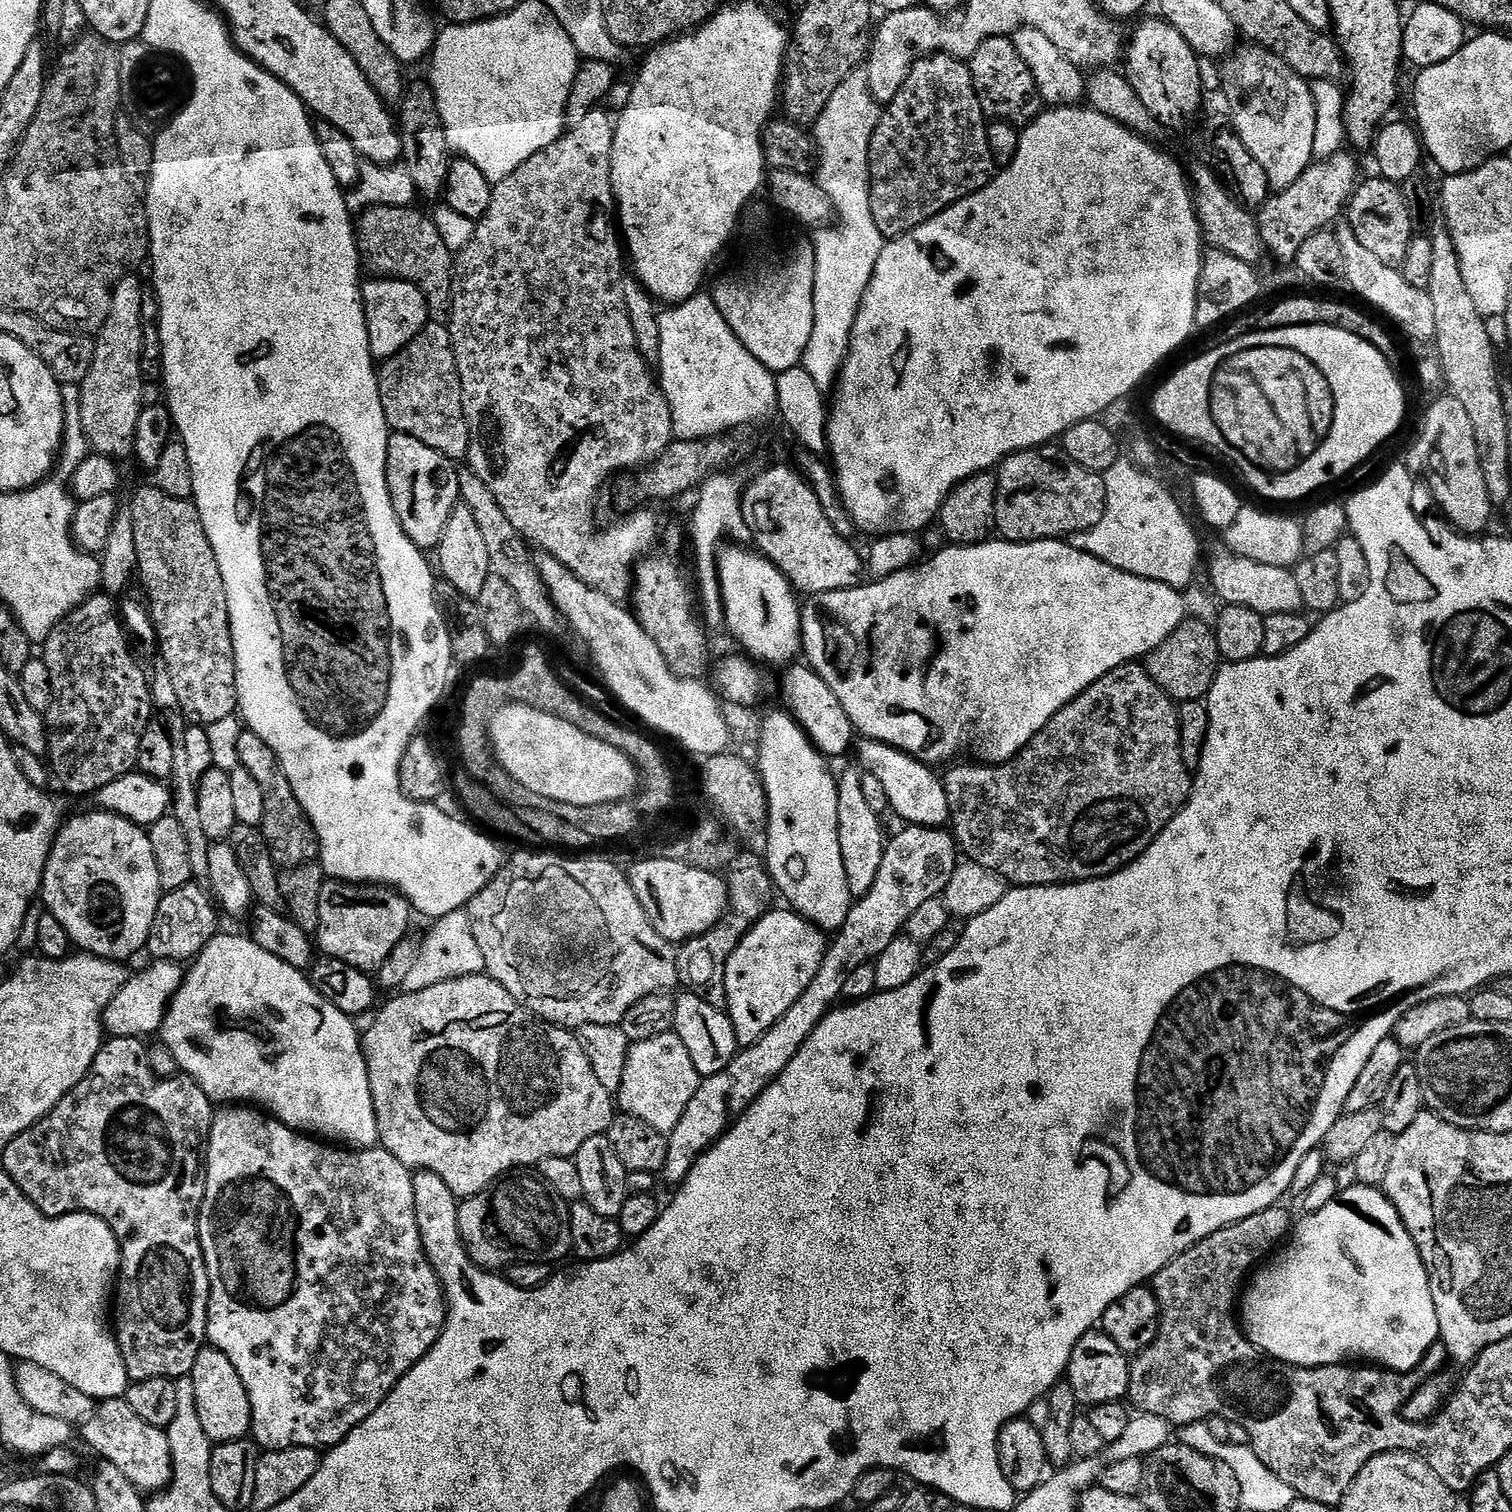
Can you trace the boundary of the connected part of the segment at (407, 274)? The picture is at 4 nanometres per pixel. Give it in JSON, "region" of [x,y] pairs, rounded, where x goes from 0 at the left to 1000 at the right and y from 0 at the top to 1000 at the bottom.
{"region":[[[250,136],[243,138],[237,141],[235,146],[235,162],[238,166],[238,174],[241,181],[249,184],[256,184],[258,185],[268,185],[276,192],[282,197],[283,203],[283,211],[285,214],[296,215],[296,211],[299,210],[299,192],[300,190],[300,168],[292,160],[292,155],[290,153],[286,144],[282,142],[280,143],[275,136],[264,138],[263,136]]]}

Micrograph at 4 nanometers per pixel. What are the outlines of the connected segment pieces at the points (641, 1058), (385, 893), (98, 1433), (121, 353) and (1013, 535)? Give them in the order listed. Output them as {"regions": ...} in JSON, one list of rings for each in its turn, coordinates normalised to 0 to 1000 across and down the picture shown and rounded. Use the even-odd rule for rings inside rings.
{"regions":[[[[446,682],[427,687],[427,689],[416,690],[409,723],[409,735],[425,739],[427,745],[433,745],[433,747],[441,750],[448,745],[448,739],[454,737],[454,731],[456,731],[456,726],[459,726],[464,714],[454,692],[451,692],[451,687],[448,687]]],[[[215,581],[213,594],[210,594],[210,612],[208,617],[208,624],[214,632],[224,634],[237,642],[246,644],[258,634],[261,626],[268,624],[270,610],[274,606],[274,601],[270,595],[263,588],[250,585],[231,585],[229,582]]],[[[82,925],[64,928],[63,934],[56,940],[54,946],[56,946],[56,954],[66,962],[65,965],[68,968],[77,970],[83,978],[86,978],[86,980],[94,988],[107,987],[114,979],[114,962],[112,962],[110,946],[104,943],[99,943],[99,940],[91,938]]],[[[85,181],[77,187],[74,192],[73,208],[67,216],[62,227],[62,239],[60,247],[54,254],[54,284],[58,290],[60,298],[64,302],[87,302],[90,295],[91,276],[97,269],[95,265],[95,246],[93,244],[93,237],[95,235],[95,212],[93,210],[93,203],[95,201],[95,190],[93,188],[92,182]]],[[[698,295],[679,296],[661,305],[659,316],[658,351],[665,357],[680,360],[682,357],[700,357],[720,352],[731,337],[730,316],[713,308]]]]}

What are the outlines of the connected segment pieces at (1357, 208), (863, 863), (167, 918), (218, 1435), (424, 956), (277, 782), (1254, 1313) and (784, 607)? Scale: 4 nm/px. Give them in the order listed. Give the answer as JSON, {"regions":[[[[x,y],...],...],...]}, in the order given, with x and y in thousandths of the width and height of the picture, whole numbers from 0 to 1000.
{"regions":[[[[915,118],[909,118],[905,119],[903,122],[902,120],[897,121],[890,136],[890,148],[896,152],[896,157],[898,157],[898,160],[901,160],[901,163],[903,163],[903,165],[906,165],[909,171],[914,171],[914,173],[923,176],[929,172],[935,160],[935,144],[933,142],[925,121]]],[[[568,510],[555,511],[553,520],[554,522],[554,557],[556,558],[557,571],[559,573],[560,583],[562,584],[562,591],[565,594],[572,593],[575,586],[578,586],[586,560],[586,552],[585,553],[585,548],[582,546],[583,540],[578,538],[578,536],[575,536],[575,532],[573,532],[571,523],[570,523],[569,514]]],[[[128,583],[114,590],[108,590],[106,593],[104,604],[102,607],[102,612],[99,615],[99,620],[97,628],[101,635],[115,635],[126,636],[144,618],[143,606],[144,601],[141,593],[132,585]]],[[[136,890],[131,896],[126,908],[128,914],[128,930],[131,933],[131,938],[134,940],[134,946],[140,952],[141,956],[162,952],[167,946],[167,933],[165,933],[165,922],[163,922],[163,917],[160,917],[160,911],[155,906],[155,901],[147,896],[147,893]]],[[[309,603],[298,603],[286,611],[288,612],[281,618],[280,622],[277,622],[275,636],[274,639],[271,639],[271,644],[267,650],[271,656],[282,655],[282,652],[290,652],[290,649],[300,647],[316,646],[321,642],[319,628],[316,626],[316,620],[313,620],[313,615],[311,615]]],[[[161,483],[157,489],[158,506],[168,512],[169,517],[173,520],[173,526],[176,528],[176,538],[173,545],[173,550],[179,560],[179,566],[183,573],[196,574],[200,571],[207,571],[211,567],[211,556],[206,544],[192,520],[183,500],[173,488],[167,484]]],[[[897,784],[896,786],[886,787],[883,792],[878,796],[874,800],[872,800],[871,802],[863,804],[861,807],[862,808],[860,810],[859,808],[854,813],[853,817],[851,818],[849,825],[841,833],[834,835],[827,842],[824,851],[819,858],[819,875],[823,885],[831,893],[837,894],[838,897],[842,897],[843,899],[847,899],[849,902],[858,902],[860,905],[876,905],[882,902],[893,902],[895,901],[909,902],[911,904],[922,907],[932,907],[938,904],[940,901],[940,898],[951,888],[952,878],[951,877],[951,869],[948,866],[948,858],[946,856],[944,841],[942,840],[942,836],[939,834],[939,828],[936,821],[933,819],[929,810],[926,808],[923,798],[919,795],[918,792],[915,790],[912,785]]],[[[492,361],[479,362],[475,368],[475,394],[479,396],[479,410],[484,421],[498,434],[505,439],[521,439],[530,431],[529,419],[530,400],[526,399],[527,392],[519,380],[505,368],[494,365]]]]}

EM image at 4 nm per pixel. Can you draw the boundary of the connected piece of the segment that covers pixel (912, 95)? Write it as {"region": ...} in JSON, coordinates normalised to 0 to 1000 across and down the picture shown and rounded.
{"region":[[[614,36],[608,38],[601,47],[601,51],[594,60],[591,65],[582,75],[582,80],[575,91],[575,98],[574,99],[574,115],[575,116],[575,142],[578,143],[578,147],[585,157],[596,156],[618,144],[622,140],[624,140],[630,135],[638,132],[640,130],[644,129],[647,126],[649,126],[655,120],[657,116],[657,106],[655,94],[653,93],[653,82],[649,70],[647,67],[647,62],[644,60],[644,52],[640,42],[633,40],[631,37],[624,36]]]}

